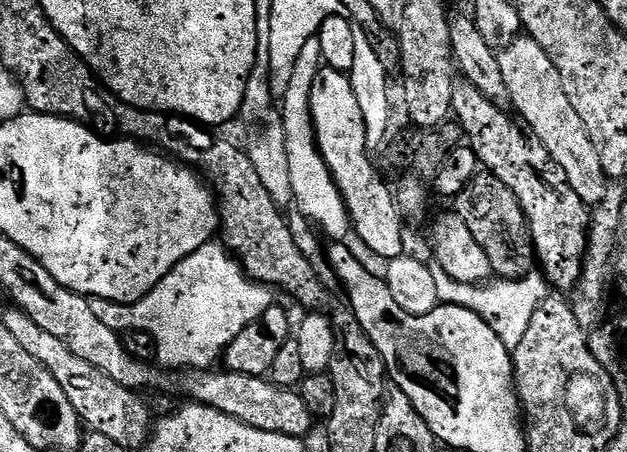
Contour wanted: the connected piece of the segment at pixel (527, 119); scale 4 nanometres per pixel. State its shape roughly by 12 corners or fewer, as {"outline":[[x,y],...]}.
{"outline":[[498,53],[510,107],[588,206],[609,177],[549,54]]}

